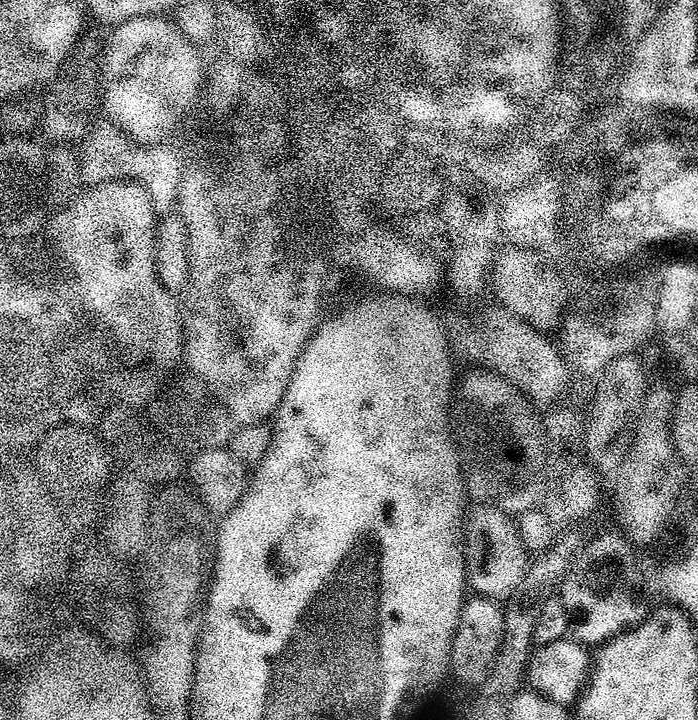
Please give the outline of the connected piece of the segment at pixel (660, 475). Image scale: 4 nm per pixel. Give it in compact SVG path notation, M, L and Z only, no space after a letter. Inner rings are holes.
M653 387L648 393L640 421L636 427L636 437L630 446L630 454L626 454L626 462L615 469L616 475L616 516L624 527L623 535L633 545L652 544L668 528L672 515L676 512L676 503L680 500L680 468L681 461L676 454L674 438L672 437L672 423L676 417L676 403L678 396L668 388Z

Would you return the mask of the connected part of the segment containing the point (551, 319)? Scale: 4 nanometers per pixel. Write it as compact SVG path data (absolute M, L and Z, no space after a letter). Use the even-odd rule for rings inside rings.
M523 250L501 251L490 268L490 284L496 291L496 300L509 316L517 316L524 324L529 324L537 332L552 334L566 319L569 289L561 279L541 272L533 253Z

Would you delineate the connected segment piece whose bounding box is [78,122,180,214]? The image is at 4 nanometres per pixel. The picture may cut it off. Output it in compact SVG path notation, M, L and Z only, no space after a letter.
M111 122L97 123L79 153L80 178L89 189L102 188L117 180L144 188L157 213L169 213L168 204L176 200L176 184L180 184L180 164L172 152L160 152L155 146L139 144Z

